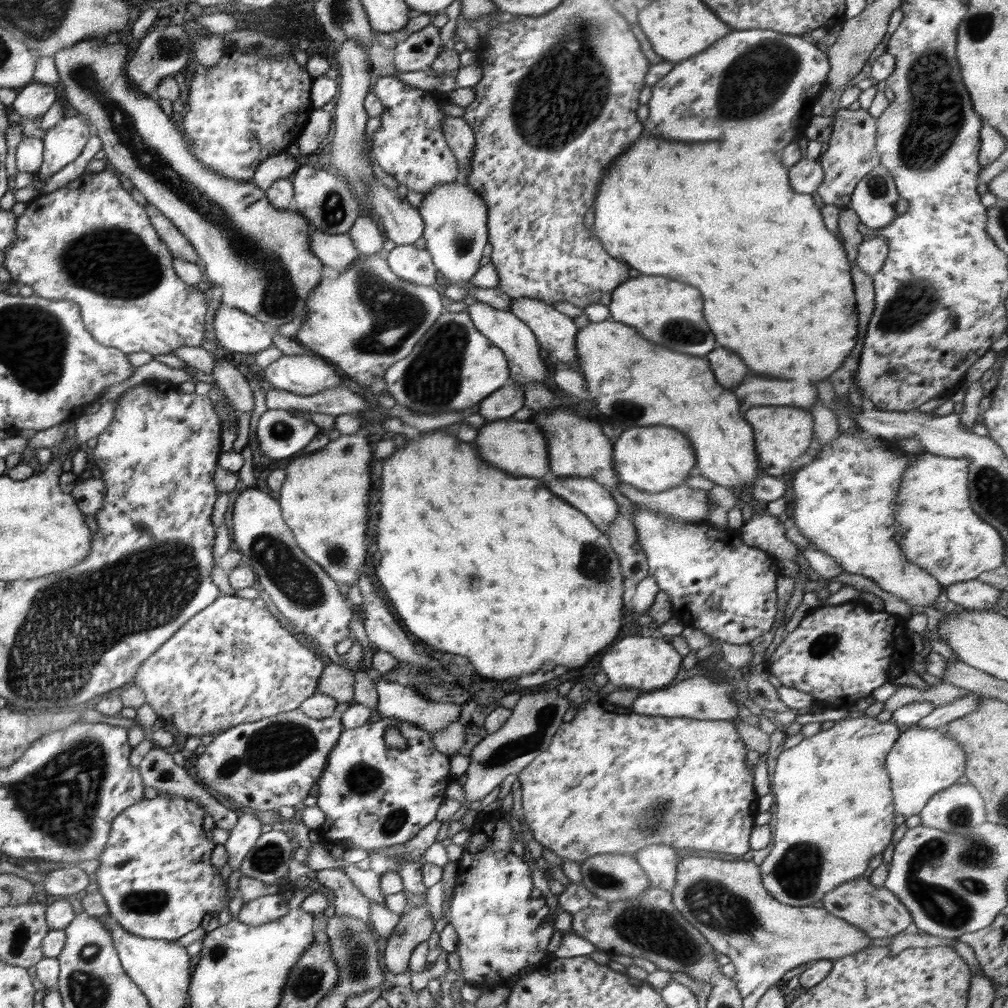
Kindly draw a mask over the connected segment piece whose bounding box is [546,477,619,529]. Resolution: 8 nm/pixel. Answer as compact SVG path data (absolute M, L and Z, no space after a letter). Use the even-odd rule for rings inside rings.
M579 477L556 478L546 484L552 493L584 513L594 526L608 528L619 514L618 504L607 487Z

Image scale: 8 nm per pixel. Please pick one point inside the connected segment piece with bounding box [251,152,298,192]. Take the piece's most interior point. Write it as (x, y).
(283, 165)

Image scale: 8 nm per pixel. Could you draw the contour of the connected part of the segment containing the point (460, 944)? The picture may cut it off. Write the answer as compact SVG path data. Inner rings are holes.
M497 814L476 820L471 827L470 839L463 847L457 864L457 878L449 906L449 924L454 926L458 941L455 950L461 960L462 977L472 985L496 986L522 968L537 964L550 955L547 951L553 935L553 922L546 922L549 907L544 898L532 898L532 873L523 858L512 850L516 844L512 827Z

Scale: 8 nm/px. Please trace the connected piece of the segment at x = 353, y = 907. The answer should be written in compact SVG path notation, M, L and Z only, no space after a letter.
M340 868L324 869L316 872L318 882L335 893L334 910L340 914L349 914L366 927L371 925L370 900L366 898L352 880Z

